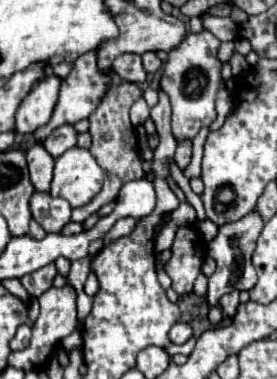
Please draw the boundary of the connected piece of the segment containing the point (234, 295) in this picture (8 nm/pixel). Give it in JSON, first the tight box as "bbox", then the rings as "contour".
{"bbox":[219,292,239,316],"contour":[[[231,292],[231,294],[225,294],[221,300],[219,300],[219,306],[223,308],[223,316],[233,316],[235,314],[235,308],[239,304],[239,292]]]}

